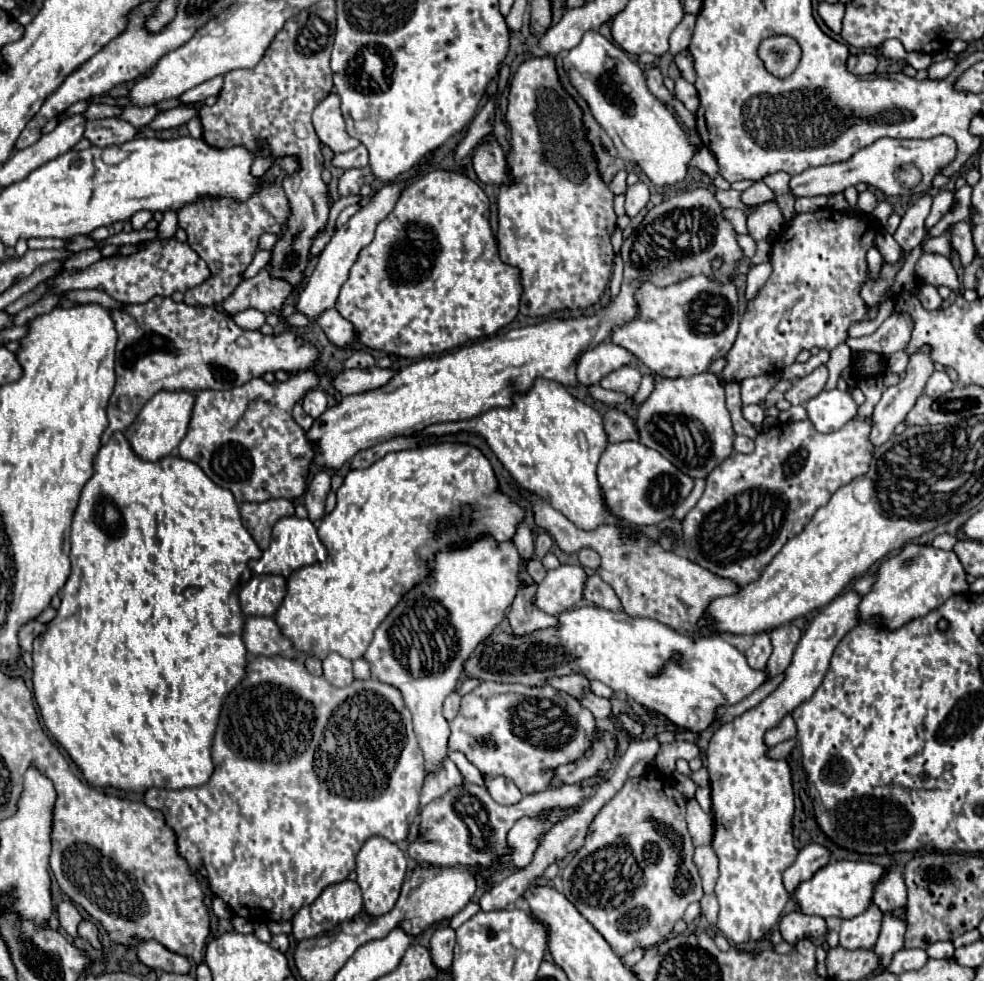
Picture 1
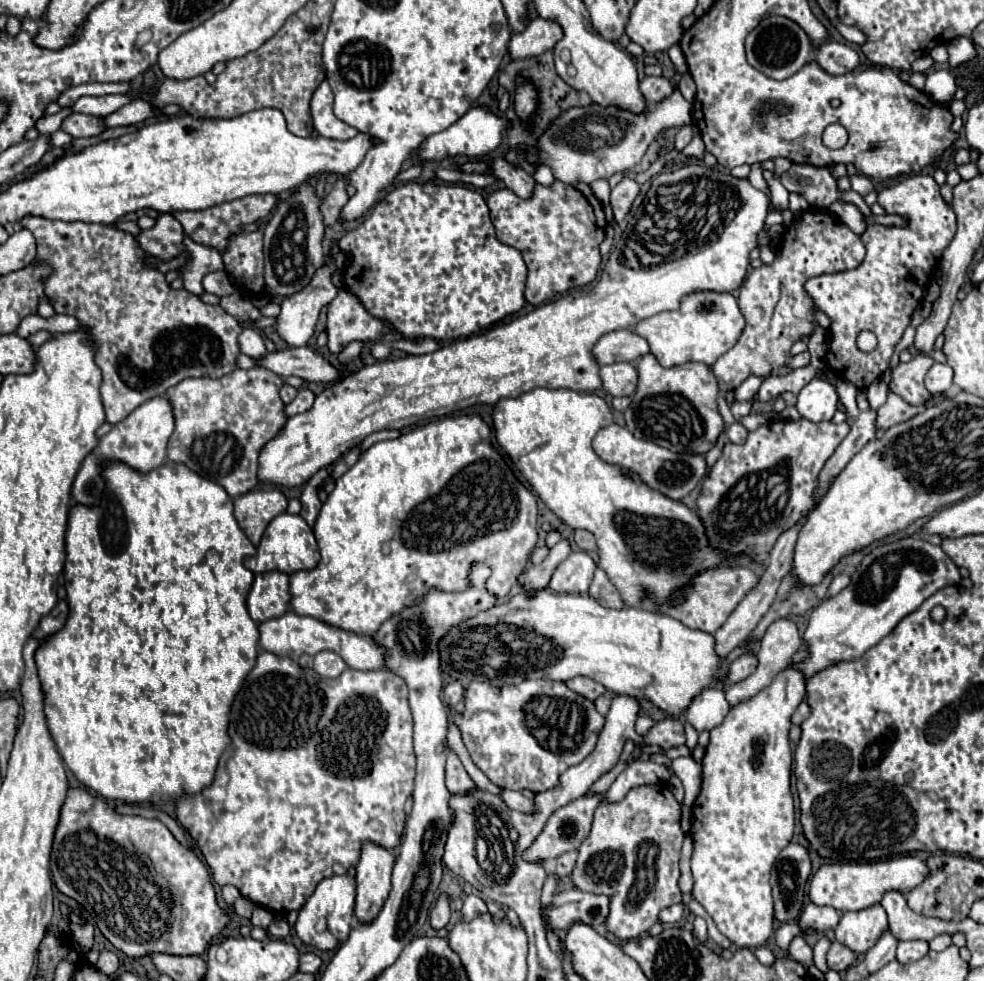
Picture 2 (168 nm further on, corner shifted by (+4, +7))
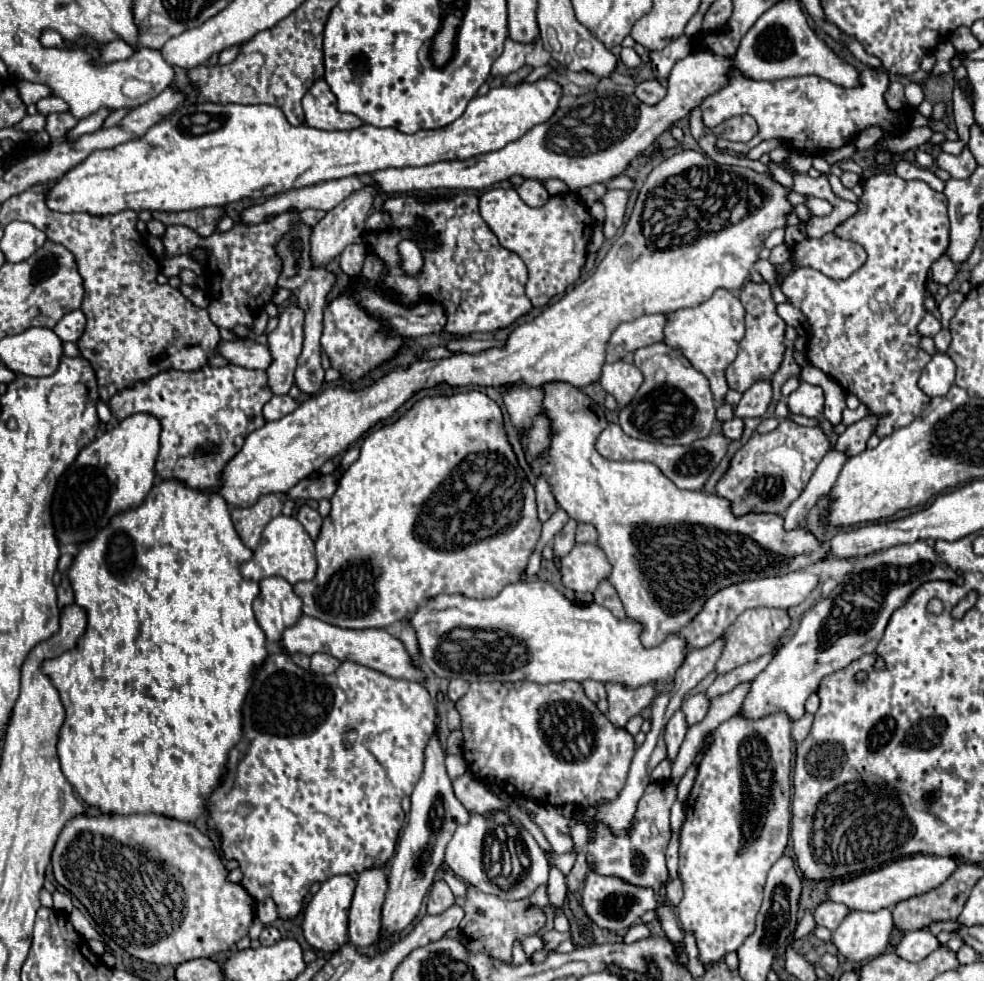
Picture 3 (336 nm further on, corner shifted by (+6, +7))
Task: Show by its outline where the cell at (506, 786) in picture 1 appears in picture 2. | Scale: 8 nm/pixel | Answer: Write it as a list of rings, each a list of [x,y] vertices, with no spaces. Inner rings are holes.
[[[501,789],[501,799],[507,803],[509,809],[529,813],[533,811],[533,793],[527,789],[521,791],[511,791],[511,789]]]

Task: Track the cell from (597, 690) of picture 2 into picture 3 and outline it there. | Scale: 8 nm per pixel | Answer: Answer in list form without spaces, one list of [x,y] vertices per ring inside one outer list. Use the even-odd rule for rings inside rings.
[[[587,679],[587,681],[583,681],[583,689],[585,689],[585,695],[591,699],[591,701],[599,701],[599,699],[603,699],[603,697],[607,697],[607,693],[605,693],[605,685],[603,683],[599,683],[599,681],[591,681],[591,679]]]

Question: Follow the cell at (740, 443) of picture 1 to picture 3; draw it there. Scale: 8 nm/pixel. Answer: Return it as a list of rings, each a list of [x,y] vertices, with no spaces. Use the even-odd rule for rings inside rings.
[[[733,417],[731,421],[723,423],[723,435],[725,437],[729,437],[729,439],[741,439],[741,433],[743,433],[743,419]]]

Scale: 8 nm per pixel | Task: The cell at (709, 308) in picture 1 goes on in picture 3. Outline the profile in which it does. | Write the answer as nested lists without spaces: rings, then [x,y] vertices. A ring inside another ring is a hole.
[[[715,291],[713,297],[697,307],[691,309],[679,309],[671,313],[671,321],[665,327],[665,343],[671,347],[677,347],[683,351],[683,355],[691,361],[691,365],[703,373],[709,383],[715,401],[725,403],[725,393],[727,393],[727,379],[725,379],[725,369],[729,363],[737,357],[737,347],[739,341],[745,335],[745,309],[731,291]]]

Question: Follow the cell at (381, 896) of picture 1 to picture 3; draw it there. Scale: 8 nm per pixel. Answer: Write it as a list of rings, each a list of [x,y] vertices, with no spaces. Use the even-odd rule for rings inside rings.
[[[381,867],[359,873],[353,903],[349,907],[349,941],[365,949],[379,941],[381,907],[387,893],[387,875]]]

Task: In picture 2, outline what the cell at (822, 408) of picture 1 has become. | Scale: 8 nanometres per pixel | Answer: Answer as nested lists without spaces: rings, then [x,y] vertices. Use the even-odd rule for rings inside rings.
[[[817,377],[801,389],[795,407],[801,413],[801,417],[817,423],[817,421],[831,421],[833,415],[837,413],[837,403],[839,397],[835,387],[829,381]]]

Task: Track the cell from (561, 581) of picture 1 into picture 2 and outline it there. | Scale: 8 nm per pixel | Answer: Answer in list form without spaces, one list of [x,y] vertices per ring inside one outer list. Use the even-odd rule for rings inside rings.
[[[573,551],[553,573],[549,589],[555,593],[579,593],[585,595],[593,579],[595,561],[585,551]]]

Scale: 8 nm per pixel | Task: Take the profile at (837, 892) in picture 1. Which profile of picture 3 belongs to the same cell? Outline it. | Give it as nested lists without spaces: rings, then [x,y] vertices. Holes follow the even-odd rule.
[[[937,855],[903,857],[877,871],[859,875],[851,881],[835,881],[829,889],[829,897],[831,901],[845,903],[849,909],[859,909],[859,911],[879,911],[883,907],[895,907],[899,901],[923,895],[945,883],[945,879],[949,879],[949,875],[957,869],[957,865],[959,863],[955,857],[937,857]]]

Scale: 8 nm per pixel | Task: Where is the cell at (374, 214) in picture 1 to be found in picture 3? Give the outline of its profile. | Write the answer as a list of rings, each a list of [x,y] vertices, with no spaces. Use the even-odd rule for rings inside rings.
[[[289,305],[279,315],[277,329],[267,335],[273,359],[265,373],[273,395],[285,395],[293,385],[297,357],[303,347],[303,317],[305,313],[297,305]]]

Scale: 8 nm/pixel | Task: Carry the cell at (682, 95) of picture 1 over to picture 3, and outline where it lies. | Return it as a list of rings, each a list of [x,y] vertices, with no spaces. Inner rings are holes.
[[[623,47],[619,57],[621,57],[621,63],[623,63],[625,67],[637,67],[637,65],[641,63],[639,55],[637,55],[637,53],[635,53],[635,49],[631,49],[631,47]]]

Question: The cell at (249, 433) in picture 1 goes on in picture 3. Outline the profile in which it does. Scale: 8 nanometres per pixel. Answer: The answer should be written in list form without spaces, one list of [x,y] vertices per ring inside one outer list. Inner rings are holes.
[[[227,363],[217,369],[205,365],[201,371],[163,371],[161,375],[153,375],[149,383],[137,383],[137,387],[125,387],[121,395],[113,395],[113,399],[109,399],[109,409],[117,423],[135,413],[153,415],[161,423],[161,449],[155,463],[155,471],[161,479],[181,481],[189,489],[215,491],[221,485],[221,471],[225,463],[239,453],[243,439],[265,425],[261,409],[271,397],[273,393],[267,385],[265,371],[243,369]]]

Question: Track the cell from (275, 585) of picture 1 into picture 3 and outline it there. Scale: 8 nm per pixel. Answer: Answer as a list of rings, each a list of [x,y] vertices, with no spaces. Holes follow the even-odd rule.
[[[267,577],[261,583],[261,593],[253,603],[255,617],[271,643],[279,643],[287,627],[293,627],[301,613],[301,599],[293,587],[281,577]]]

